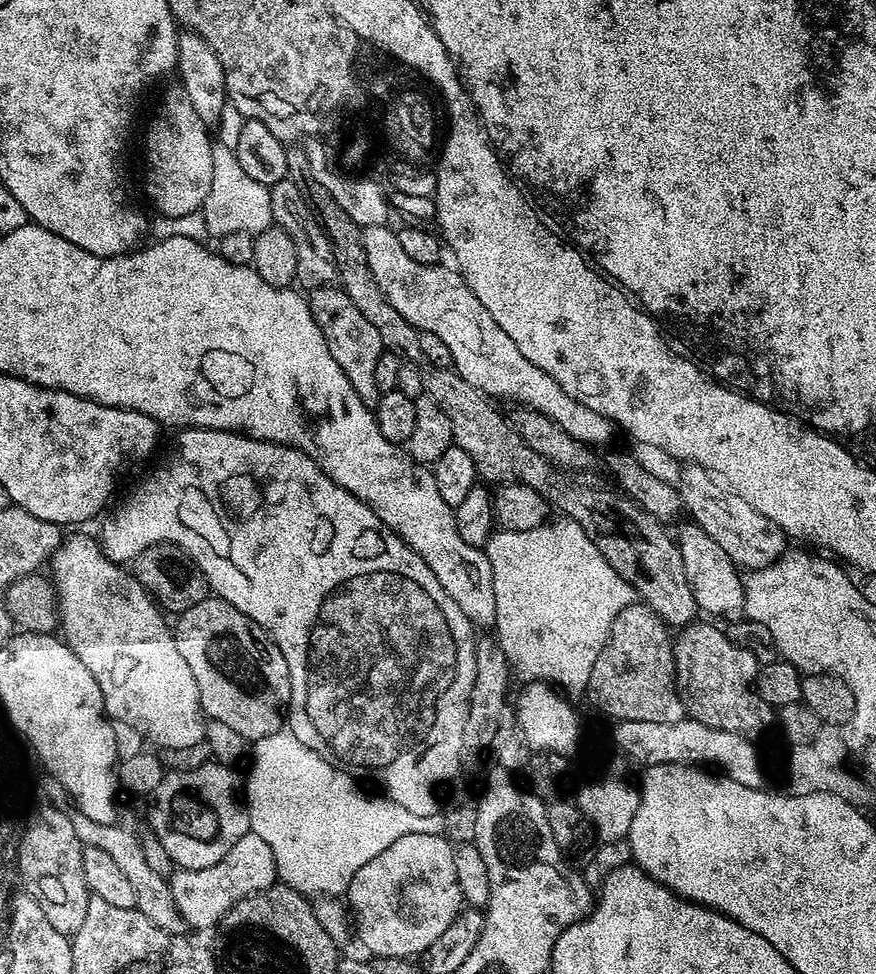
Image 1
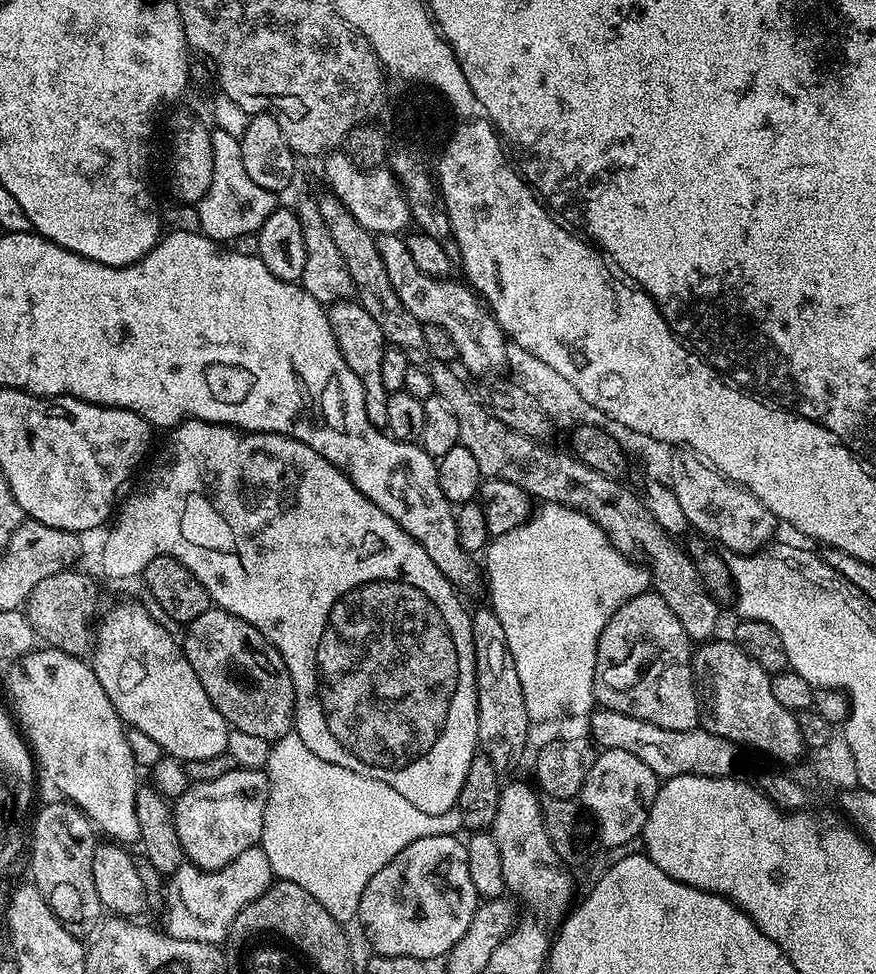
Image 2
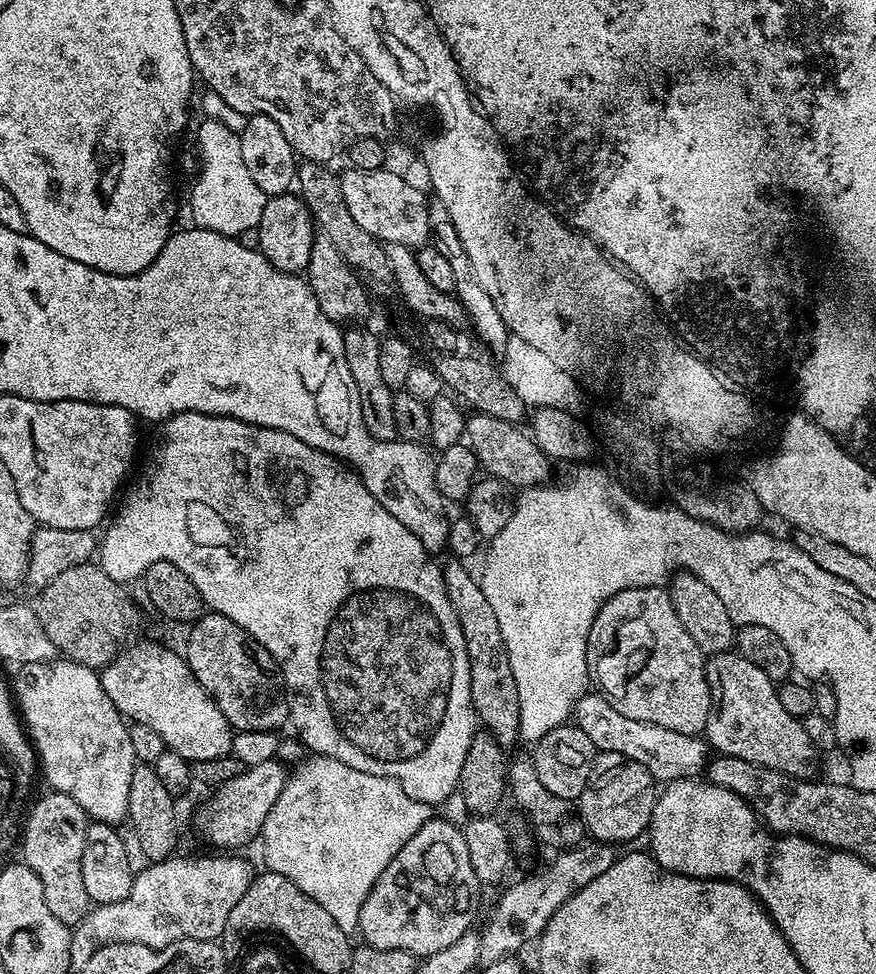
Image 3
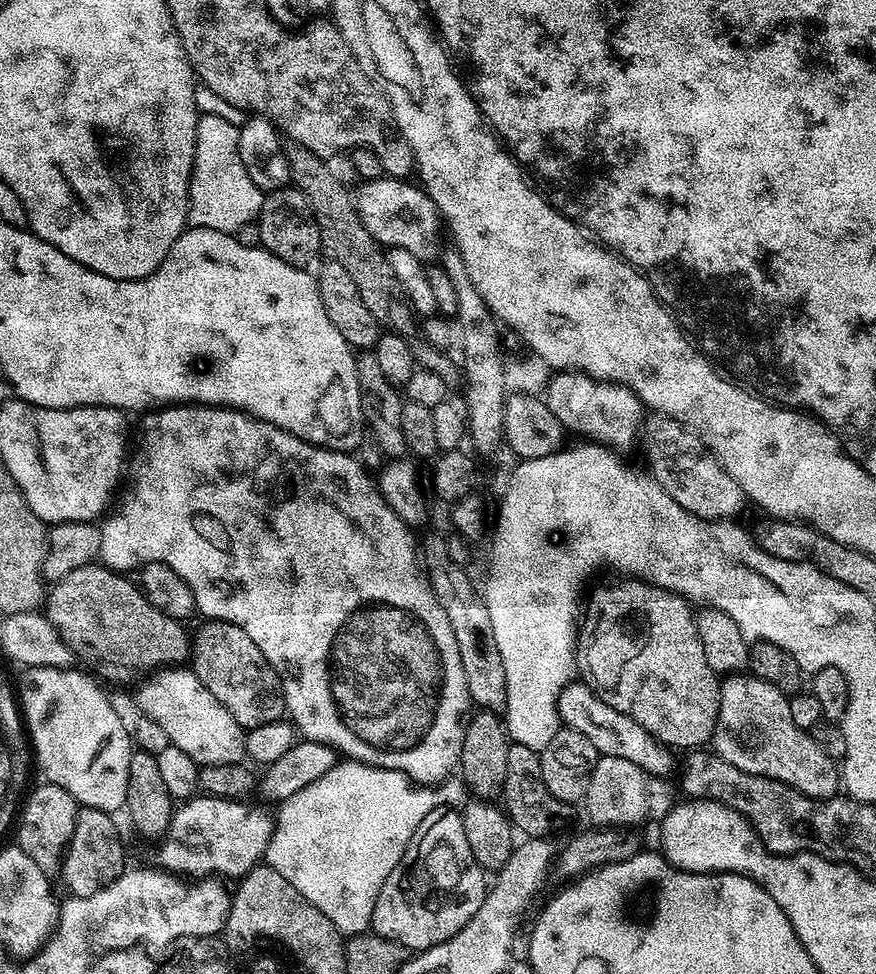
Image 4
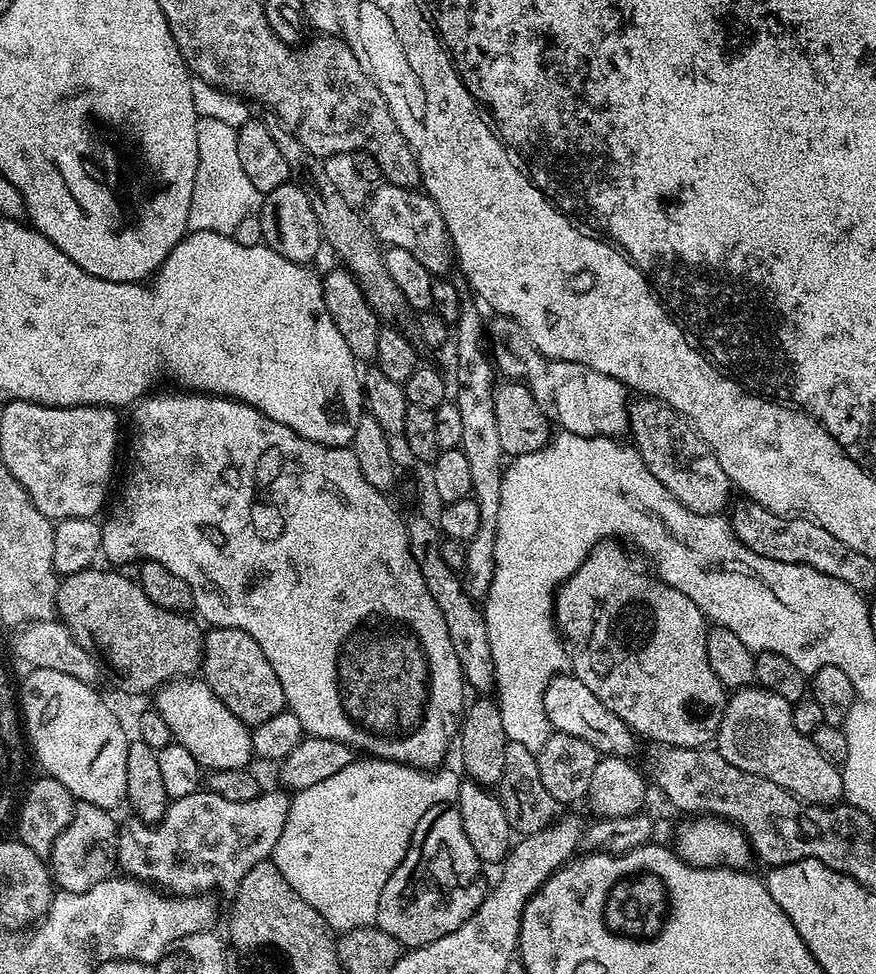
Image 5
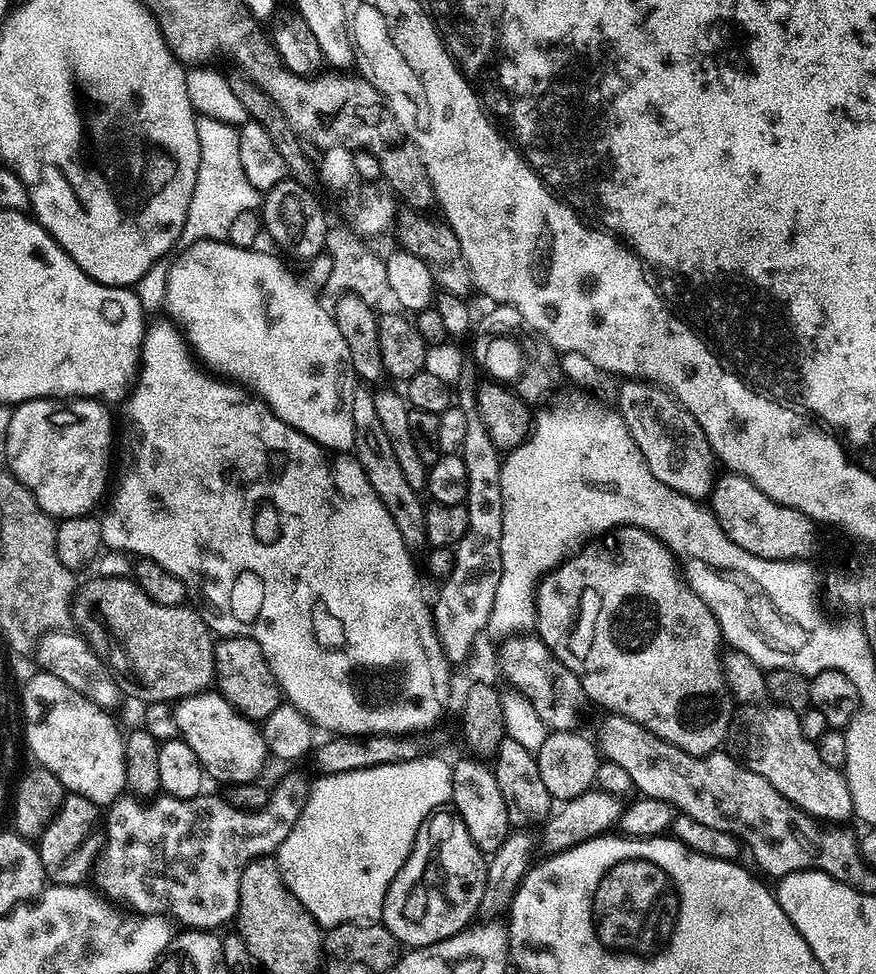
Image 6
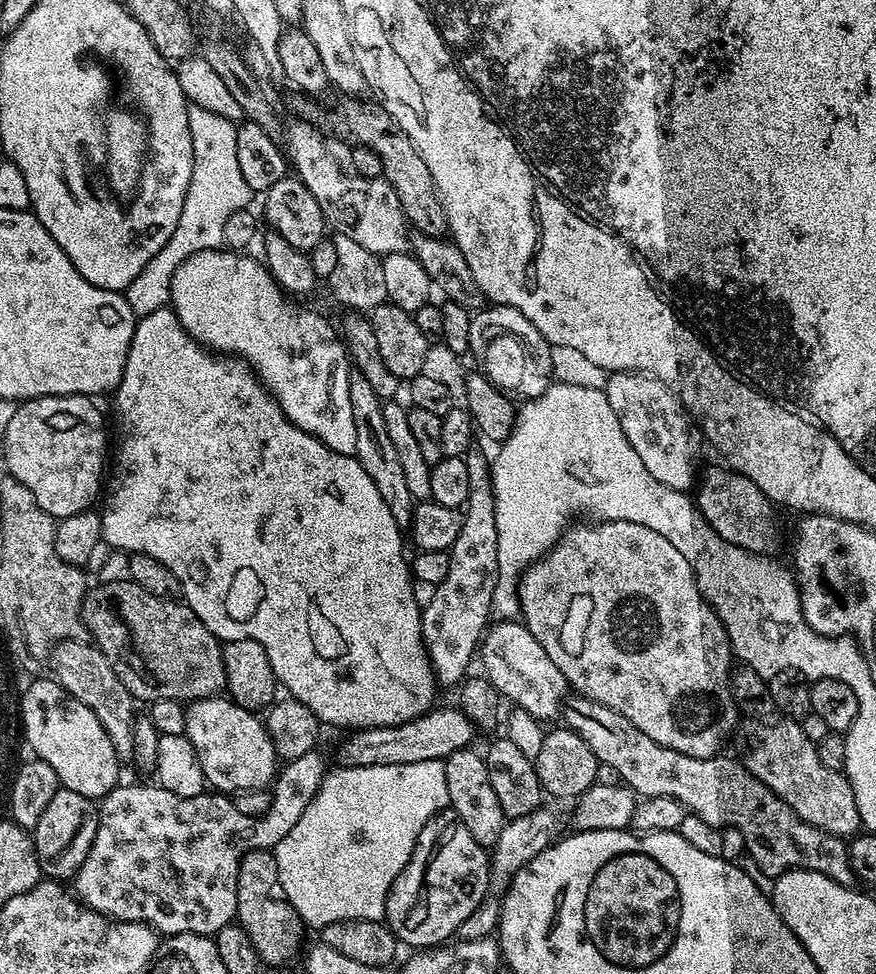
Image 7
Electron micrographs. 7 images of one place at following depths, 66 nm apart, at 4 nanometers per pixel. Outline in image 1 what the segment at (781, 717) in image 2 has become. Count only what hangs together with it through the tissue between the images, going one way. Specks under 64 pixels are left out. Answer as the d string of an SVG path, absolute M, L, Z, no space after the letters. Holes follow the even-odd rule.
M685 623L677 636L675 633L671 650L677 689L691 719L714 730L730 730L740 736L751 737L752 732L763 730L770 710L754 687L757 660L748 648L732 641L723 627L700 623Z

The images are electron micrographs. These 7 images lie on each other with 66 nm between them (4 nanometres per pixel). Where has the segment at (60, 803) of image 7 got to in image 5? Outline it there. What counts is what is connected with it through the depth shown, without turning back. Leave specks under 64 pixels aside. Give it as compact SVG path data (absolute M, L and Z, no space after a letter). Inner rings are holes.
M80 802L73 807L72 821L58 834L50 857L50 875L59 891L85 892L117 871L118 820L112 816L115 815L102 806Z

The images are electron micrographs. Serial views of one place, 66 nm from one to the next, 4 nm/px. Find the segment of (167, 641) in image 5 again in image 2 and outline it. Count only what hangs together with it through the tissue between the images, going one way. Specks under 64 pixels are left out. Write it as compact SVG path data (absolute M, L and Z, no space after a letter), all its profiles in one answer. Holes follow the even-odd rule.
M62 571L38 583L28 596L26 615L37 637L47 647L84 658L94 648L94 625L101 611L100 588L86 573L76 571Z

